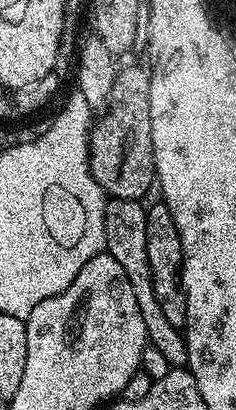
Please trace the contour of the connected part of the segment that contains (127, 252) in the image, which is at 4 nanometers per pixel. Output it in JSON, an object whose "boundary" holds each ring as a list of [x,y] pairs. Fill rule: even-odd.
{"boundary":[[[111,198],[105,208],[105,250],[125,268],[125,276],[129,284],[133,284],[133,296],[137,296],[137,308],[141,308],[141,320],[145,320],[147,341],[153,348],[165,356],[171,368],[187,366],[187,340],[180,327],[169,324],[161,312],[161,304],[157,304],[157,296],[153,296],[153,276],[149,272],[149,256],[145,252],[145,216],[144,203],[139,200],[121,200]]]}

